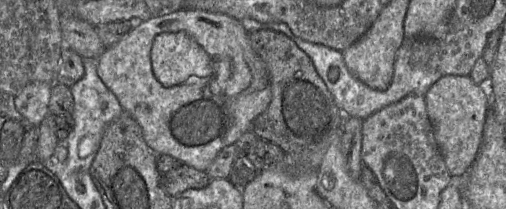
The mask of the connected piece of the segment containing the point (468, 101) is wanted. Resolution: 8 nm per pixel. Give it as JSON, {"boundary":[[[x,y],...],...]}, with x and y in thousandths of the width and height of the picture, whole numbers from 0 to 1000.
{"boundary":[[[874,364],[846,431],[842,526],[860,670],[891,842],[911,842],[937,780],[953,679],[964,536],[964,474],[957,431],[927,364]]]}

